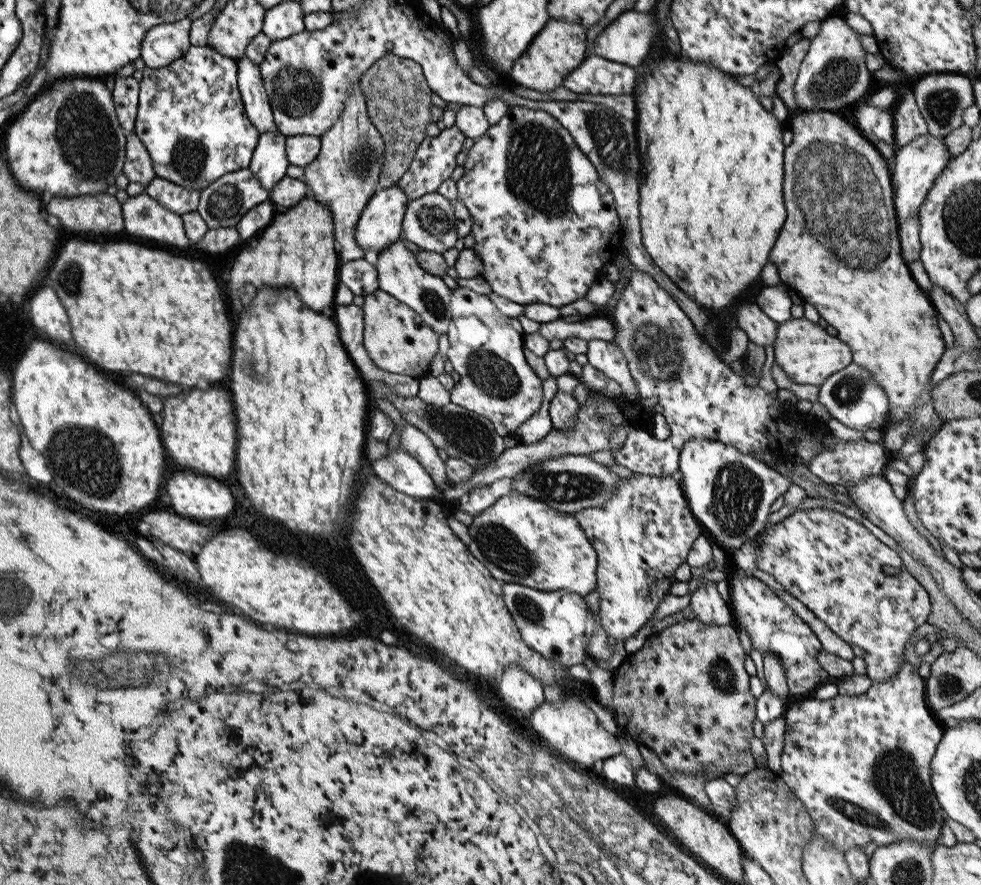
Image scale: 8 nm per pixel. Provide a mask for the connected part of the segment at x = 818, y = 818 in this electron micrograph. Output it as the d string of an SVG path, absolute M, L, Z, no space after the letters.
M906 663L900 666L896 676L886 682L872 681L867 692L861 695L844 696L838 694L834 698L825 701L814 698L794 700L792 704L785 707L784 717L786 732L780 757L780 766L782 767L780 775L782 780L789 786L789 789L807 808L812 819L814 834L825 838L842 854L852 847L864 849L869 842L875 842L879 847L904 839L912 839L918 841L921 845L928 845L931 848L931 854L935 846L941 844L942 809L931 785L931 760L942 738L944 726L927 703L925 680L918 674L915 666Z

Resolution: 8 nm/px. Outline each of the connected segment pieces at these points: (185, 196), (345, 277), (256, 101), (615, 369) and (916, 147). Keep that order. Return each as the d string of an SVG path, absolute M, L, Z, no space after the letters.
M159 177L146 185L143 192L157 200L166 210L179 215L196 211L201 195L200 190L188 190Z
M365 259L341 263L338 274L339 282L347 286L356 296L365 297L368 293L378 289L375 266Z
M248 57L235 59L237 66L237 87L244 103L246 117L260 134L280 134L280 130L274 123L272 107L265 96L264 83L259 66Z
M590 339L585 352L589 363L621 387L626 400L640 399L623 350L614 341Z
M918 136L914 142L906 144L906 147L896 150L896 165L894 166L893 178L896 179L896 189L894 193L895 211L900 216L900 223L908 220L912 215L918 215L919 208L934 186L936 178L942 174L942 170L948 164L950 154L940 138L934 136Z

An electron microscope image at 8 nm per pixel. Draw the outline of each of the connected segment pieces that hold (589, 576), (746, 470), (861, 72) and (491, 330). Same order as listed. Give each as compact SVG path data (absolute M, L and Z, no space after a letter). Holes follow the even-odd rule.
M513 490L501 496L467 526L470 535L468 550L504 583L516 583L541 591L567 590L585 597L597 587L597 552L582 527L571 513L565 513L545 502Z
M691 438L683 444L679 456L679 471L682 473L679 484L692 514L702 528L711 533L712 537L716 537L717 542L721 542L721 547L726 550L729 558L744 542L754 539L765 530L768 516L771 514L771 504L793 483L791 478L782 476L756 457L741 453L737 448L723 442L710 439Z
M835 13L821 21L821 29L816 36L811 39L806 56L802 59L796 82L794 82L794 100L798 112L800 111L839 111L841 108L856 105L861 99L868 95L868 88L872 82L873 74L865 68L865 57L867 51L860 45L858 32L854 31L848 23L846 17Z
M458 286L456 289L451 291L451 306L452 322L447 330L450 347L447 354L450 364L452 364L452 368L460 374L460 380L455 383L454 388L452 388L452 392L449 392L451 401L454 402L454 404L458 404L458 406L462 406L462 408L466 408L466 410L470 410L470 412L474 412L479 414L481 417L488 418L488 420L494 425L495 431L500 434L500 436L513 436L515 430L520 426L520 424L526 422L533 414L536 414L536 412L540 410L542 401L544 400L543 380L534 372L530 365L528 365L528 362L524 357L522 334L518 333L512 325L509 324L508 318L497 311L496 306L494 306L494 304L486 296L477 294L469 287ZM499 317L503 317L507 320L507 323L504 324L504 322L500 322L500 320L497 319Z

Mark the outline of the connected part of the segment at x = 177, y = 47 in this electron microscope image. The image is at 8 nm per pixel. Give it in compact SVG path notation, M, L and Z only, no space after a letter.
M188 16L178 22L150 28L141 44L141 58L145 66L159 69L182 58L190 44L192 20Z

